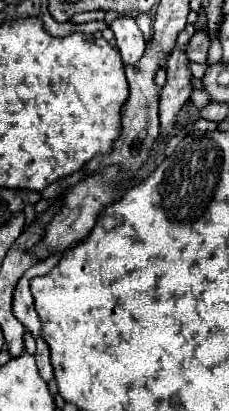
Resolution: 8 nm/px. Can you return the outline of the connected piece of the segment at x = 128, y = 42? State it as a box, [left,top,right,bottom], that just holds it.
[110,17,144,63]

